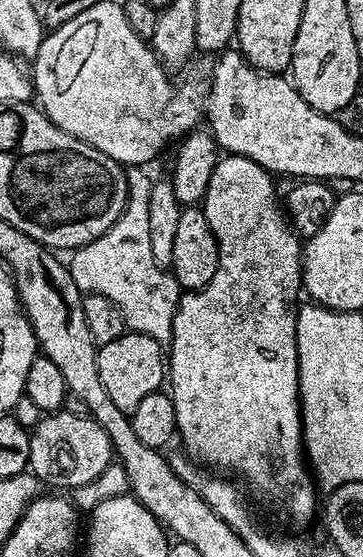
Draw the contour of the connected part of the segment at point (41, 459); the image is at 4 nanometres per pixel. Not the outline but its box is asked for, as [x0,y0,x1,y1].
[28,410,114,490]

